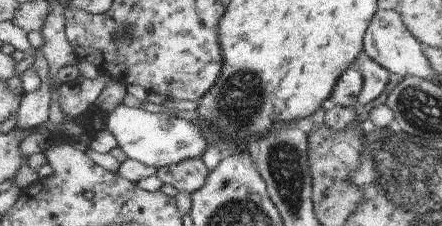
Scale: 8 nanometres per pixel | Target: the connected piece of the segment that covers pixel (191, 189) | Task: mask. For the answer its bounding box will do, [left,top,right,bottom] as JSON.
[155,157,209,194]

